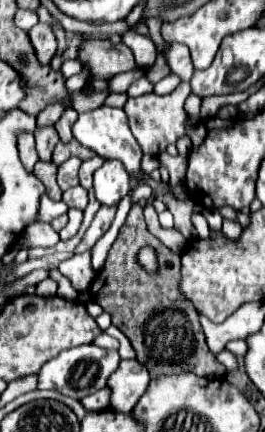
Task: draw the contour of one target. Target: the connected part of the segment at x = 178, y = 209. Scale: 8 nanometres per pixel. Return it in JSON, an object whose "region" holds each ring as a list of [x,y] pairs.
{"region":[[[144,173],[143,184],[147,184],[152,187],[152,189],[158,193],[158,199],[162,199],[162,201],[168,205],[170,213],[174,215],[174,227],[176,227],[176,229],[178,229],[178,231],[180,231],[188,241],[198,239],[198,233],[196,233],[196,229],[194,229],[194,225],[192,225],[192,221],[190,221],[194,201],[192,201],[190,197],[188,197],[188,199],[184,199],[184,201],[174,199],[170,193],[166,193],[164,182],[156,182],[146,173]]]}

